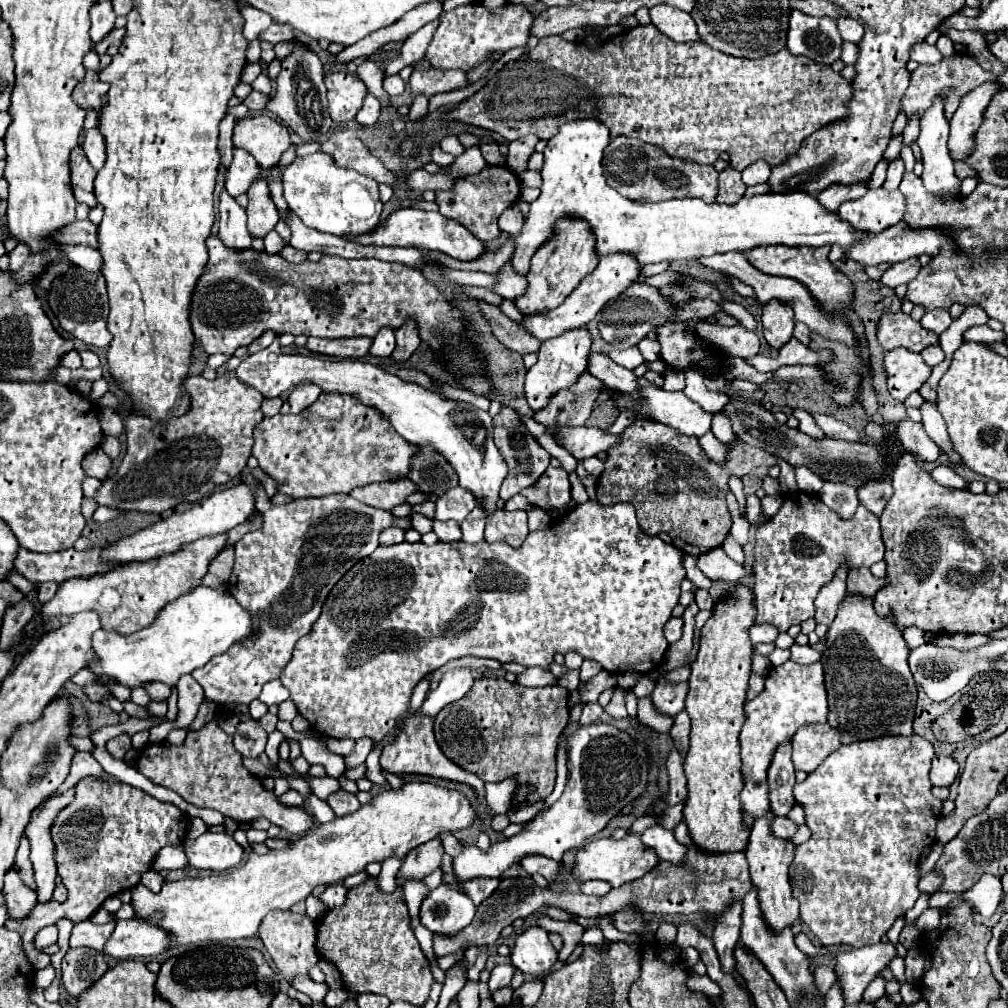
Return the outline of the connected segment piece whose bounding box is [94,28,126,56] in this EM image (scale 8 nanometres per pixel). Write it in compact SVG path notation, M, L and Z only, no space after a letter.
M124 28L112 30L104 40L100 40L100 44L94 44L94 50L98 54L110 54L110 56L114 56L118 52L118 46L120 46L122 38L124 38L124 32L126 32Z

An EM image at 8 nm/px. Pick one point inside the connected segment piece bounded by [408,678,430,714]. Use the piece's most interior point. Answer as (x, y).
(421, 690)

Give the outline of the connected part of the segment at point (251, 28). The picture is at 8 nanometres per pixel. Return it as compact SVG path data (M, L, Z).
M241 5L239 10L244 19L242 34L249 42L258 39L260 32L273 22L270 15L251 6Z

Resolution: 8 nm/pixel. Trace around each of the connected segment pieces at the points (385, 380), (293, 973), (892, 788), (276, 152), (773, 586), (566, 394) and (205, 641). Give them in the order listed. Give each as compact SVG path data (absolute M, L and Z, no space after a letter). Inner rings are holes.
M278 338L266 350L260 350L242 360L242 364L236 368L236 378L262 392L266 398L280 396L300 382L312 382L324 392L350 394L366 406L378 408L386 418L390 418L394 430L404 440L416 446L430 446L438 456L448 460L448 464L452 464L456 470L462 488L470 490L476 500L484 500L486 514L496 508L498 490L506 478L508 464L504 464L502 454L494 444L493 420L488 412L483 413L480 408L466 402L444 400L428 388L422 388L414 382L404 382L402 378L362 360L320 360L302 354L282 354ZM472 424L478 425L472 427ZM480 427L486 427L488 436L480 436Z
M270 912L260 924L260 938L276 966L276 970L284 976L286 982L292 984L296 976L308 976L310 968L320 960L316 952L316 922L306 914L294 912Z
M914 734L912 738L904 738L904 736L884 736L878 740L864 740L864 742L852 742L848 746L840 746L836 752L832 752L814 772L808 774L808 778L802 784L794 786L794 798L804 806L806 810L806 824L812 830L812 838L804 844L800 844L796 848L792 866L790 866L790 884L792 884L792 894L794 898L798 898L800 902L800 918L808 924L808 928L812 930L812 934L824 944L850 944L854 948L864 946L864 944L876 944L880 942L880 938L890 930L892 922L904 914L906 910L910 910L916 902L916 898L920 896L916 884L920 880L918 876L918 858L920 852L934 844L936 840L936 822L942 810L942 800L934 798L930 794L932 782L928 778L930 772L930 762L934 758L934 748L928 740L924 740L922 736Z
M266 114L242 118L234 126L234 146L248 150L260 168L268 170L290 146L290 132L288 126Z
M794 492L786 494L780 510L756 532L754 546L754 624L772 624L778 632L786 632L792 624L814 618L814 600L836 570L846 564L854 568L870 568L884 558L880 538L880 520L862 504L852 518L844 520L830 510L818 496Z
M586 370L572 388L552 396L552 400L548 400L548 404L534 414L534 420L544 426L582 426L592 414L600 388L600 380Z
M198 586L178 600L168 602L146 630L138 630L130 636L120 636L102 628L96 630L92 648L98 662L90 668L102 686L84 686L84 690L90 700L106 700L106 692L110 690L104 684L102 674L108 674L128 688L142 686L144 682L164 682L174 686L182 674L190 674L204 666L216 654L224 654L232 644L244 640L248 632L252 632L252 614L246 608L240 608L228 590Z

